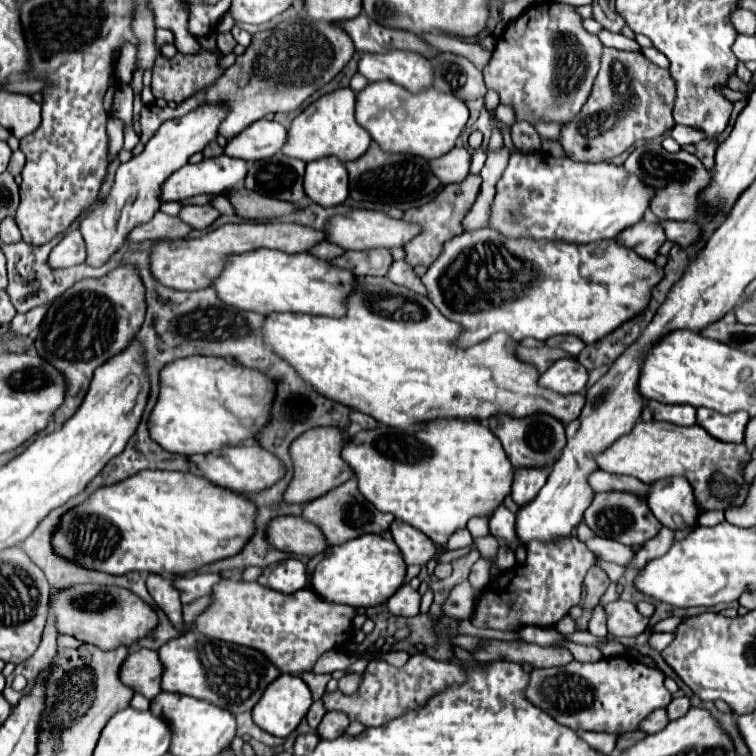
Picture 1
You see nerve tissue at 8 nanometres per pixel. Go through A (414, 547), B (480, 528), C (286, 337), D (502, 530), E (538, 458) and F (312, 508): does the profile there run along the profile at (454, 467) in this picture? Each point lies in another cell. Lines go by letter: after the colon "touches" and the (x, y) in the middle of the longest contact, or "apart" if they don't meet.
A: touches (419, 530)
B: touches (476, 516)
C: touches (430, 420)
D: touches (494, 510)
E: touches (500, 443)
F: touches (369, 501)

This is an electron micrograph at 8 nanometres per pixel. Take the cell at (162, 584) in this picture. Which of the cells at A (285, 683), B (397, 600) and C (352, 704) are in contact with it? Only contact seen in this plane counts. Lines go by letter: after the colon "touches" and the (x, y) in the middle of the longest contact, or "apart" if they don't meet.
A: apart
B: apart
C: apart

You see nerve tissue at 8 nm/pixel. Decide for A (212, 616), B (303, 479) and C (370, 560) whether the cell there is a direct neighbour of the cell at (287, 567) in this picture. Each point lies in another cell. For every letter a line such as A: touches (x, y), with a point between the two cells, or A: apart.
A: touches (280, 590)
B: apart
C: touches (308, 577)

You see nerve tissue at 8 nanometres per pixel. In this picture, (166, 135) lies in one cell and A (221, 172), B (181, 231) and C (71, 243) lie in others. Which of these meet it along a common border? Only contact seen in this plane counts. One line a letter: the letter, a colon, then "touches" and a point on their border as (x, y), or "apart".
A: touches (168, 178)
B: touches (139, 225)
C: touches (84, 241)

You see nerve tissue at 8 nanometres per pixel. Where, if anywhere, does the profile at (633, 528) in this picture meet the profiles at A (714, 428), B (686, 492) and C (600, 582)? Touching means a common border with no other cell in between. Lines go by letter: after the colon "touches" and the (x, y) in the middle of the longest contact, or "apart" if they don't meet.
A: apart
B: touches (653, 513)
C: apart

